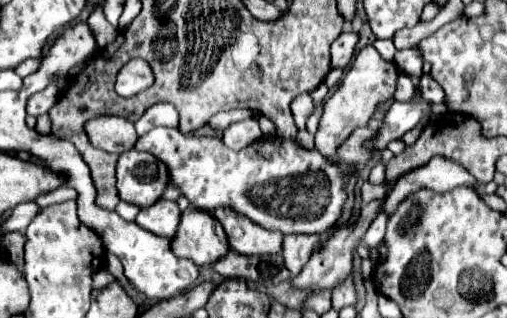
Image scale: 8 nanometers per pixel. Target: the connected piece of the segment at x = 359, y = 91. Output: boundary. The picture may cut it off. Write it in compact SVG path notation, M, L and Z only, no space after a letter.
M366 45L354 59L350 71L346 73L346 77L342 79L342 83L338 85L338 89L326 99L324 103L324 113L322 119L318 123L318 131L316 131L316 149L320 153L324 153L328 159L340 163L336 159L336 149L340 147L340 143L358 127L364 127L370 117L374 115L376 107L380 103L384 103L386 99L394 97L396 91L396 79L398 79L398 67L394 61L384 61L380 57L380 53L376 51L374 45Z

